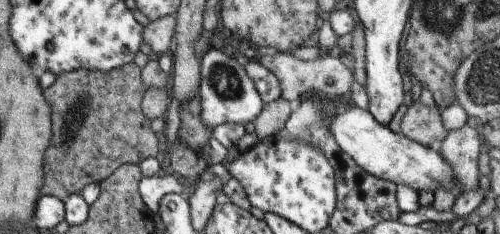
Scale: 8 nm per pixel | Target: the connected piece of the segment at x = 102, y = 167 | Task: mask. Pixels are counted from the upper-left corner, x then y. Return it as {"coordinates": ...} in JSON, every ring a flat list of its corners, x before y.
{"coordinates":[[134,61,108,72,79,68,77,71,57,75,55,82,43,89,52,111,52,143,45,150,47,173,41,195,55,196,64,202,70,195,81,193,86,184,101,183,101,180,113,175,122,164,139,165,145,158,154,157,163,149,163,139,151,130,150,120,141,109,146,87,140,70]]}

